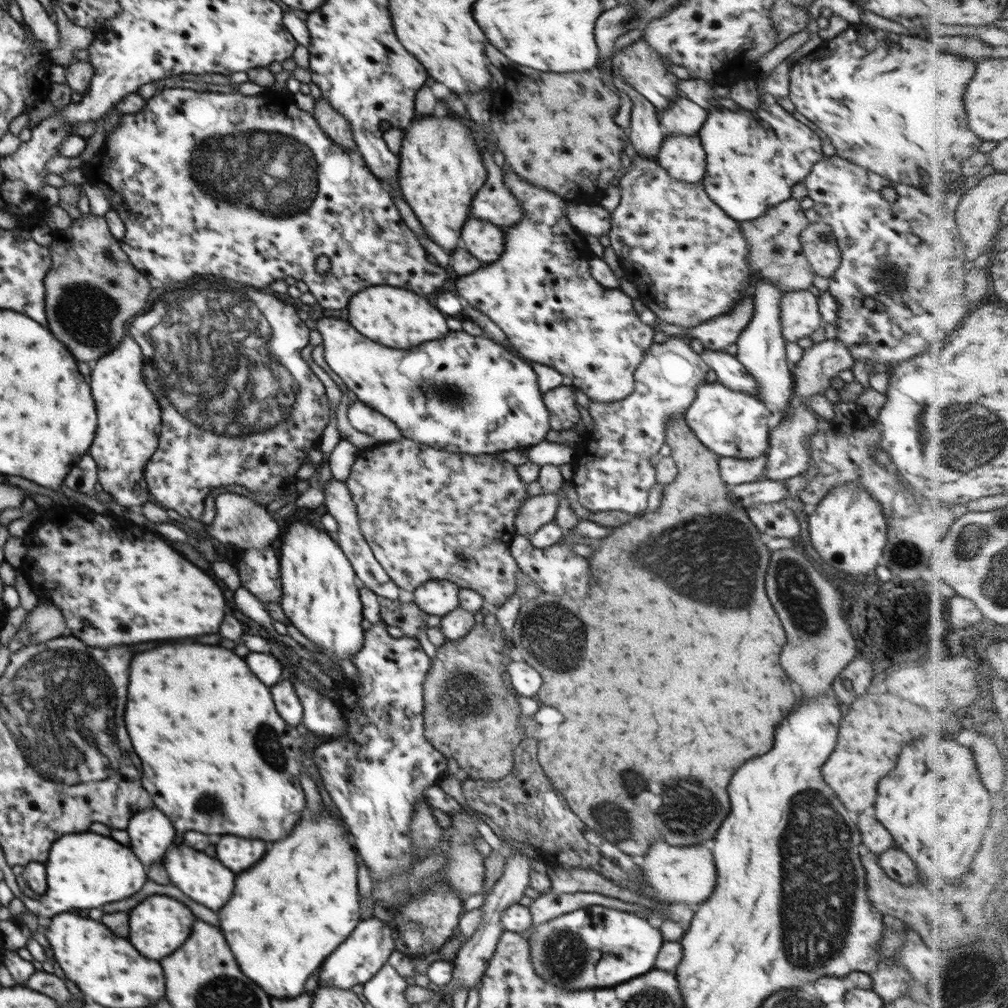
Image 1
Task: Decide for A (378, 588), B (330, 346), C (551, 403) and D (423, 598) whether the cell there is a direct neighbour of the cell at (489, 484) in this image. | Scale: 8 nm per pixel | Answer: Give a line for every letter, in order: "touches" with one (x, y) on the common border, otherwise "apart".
A: touches (365, 538)
B: touches (449, 450)
C: apart
D: touches (438, 580)

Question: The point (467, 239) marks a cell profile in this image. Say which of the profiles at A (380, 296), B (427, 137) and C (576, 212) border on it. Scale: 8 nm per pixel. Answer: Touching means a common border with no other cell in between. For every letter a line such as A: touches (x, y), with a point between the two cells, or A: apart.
A: apart
B: touches (460, 232)
C: apart

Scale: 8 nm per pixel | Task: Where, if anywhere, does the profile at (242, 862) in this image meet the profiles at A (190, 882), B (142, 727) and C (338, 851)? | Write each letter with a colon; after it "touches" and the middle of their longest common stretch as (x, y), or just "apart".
A: touches (225, 866)
B: touches (241, 836)
C: touches (252, 866)

